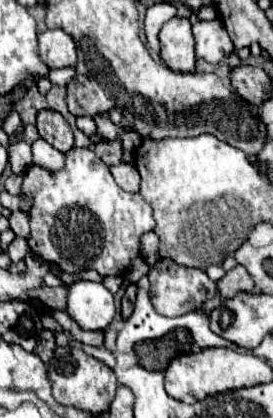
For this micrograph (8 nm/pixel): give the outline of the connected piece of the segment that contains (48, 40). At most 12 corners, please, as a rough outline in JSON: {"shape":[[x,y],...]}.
{"shape":[[62,29],[38,35],[50,69],[76,65],[76,45]]}

